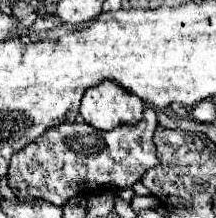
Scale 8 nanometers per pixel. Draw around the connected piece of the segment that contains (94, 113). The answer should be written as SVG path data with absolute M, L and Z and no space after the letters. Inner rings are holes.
M104 79L96 87L90 87L84 93L80 115L86 123L96 129L112 131L122 123L136 123L142 119L144 103L136 99L136 95L128 95L124 87L112 83L112 79Z

